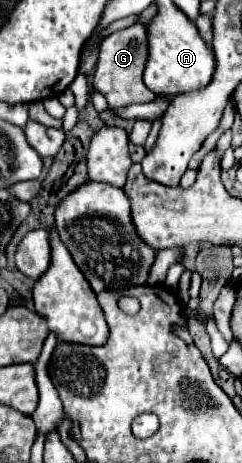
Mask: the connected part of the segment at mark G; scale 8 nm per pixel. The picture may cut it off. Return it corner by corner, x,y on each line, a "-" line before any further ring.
134,24
130,28
114,32
112,36
108,36
102,42
92,86
100,94
104,94
104,98
108,100
110,110
116,112
116,110
126,108
130,104
150,102
150,100
156,98
156,94
150,88
146,88
146,84
142,82
144,64
146,64
146,26

